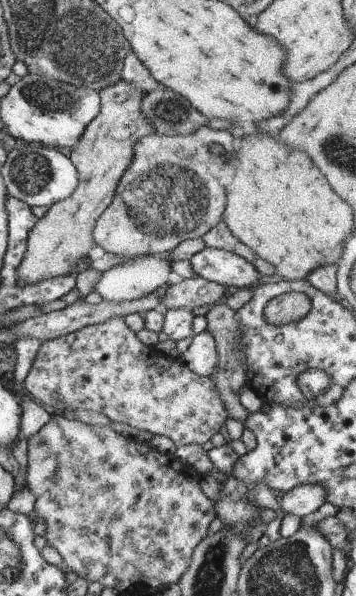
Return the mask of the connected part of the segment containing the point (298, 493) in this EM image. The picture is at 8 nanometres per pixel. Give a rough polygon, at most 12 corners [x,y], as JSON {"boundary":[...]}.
{"boundary":[[321,485],[295,486],[278,499],[283,515],[306,516],[325,502]]}

